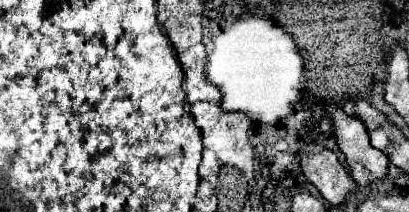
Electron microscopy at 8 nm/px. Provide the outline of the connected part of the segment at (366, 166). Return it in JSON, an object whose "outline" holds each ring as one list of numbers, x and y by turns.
{"outline":[[336,103,326,105,326,113,332,119,334,141,338,149,346,155,352,169,352,179,366,187,376,179,382,179,388,169,388,157,370,145,366,125,358,117,346,115]]}

